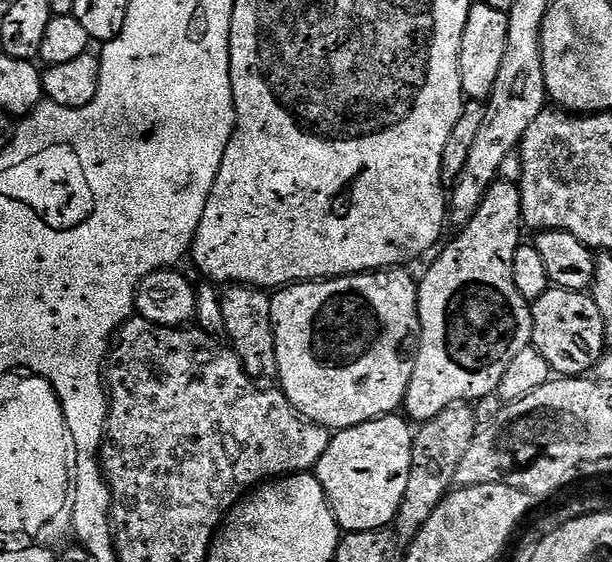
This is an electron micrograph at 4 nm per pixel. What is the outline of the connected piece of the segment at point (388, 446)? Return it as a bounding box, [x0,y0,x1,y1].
[314,415,413,533]

